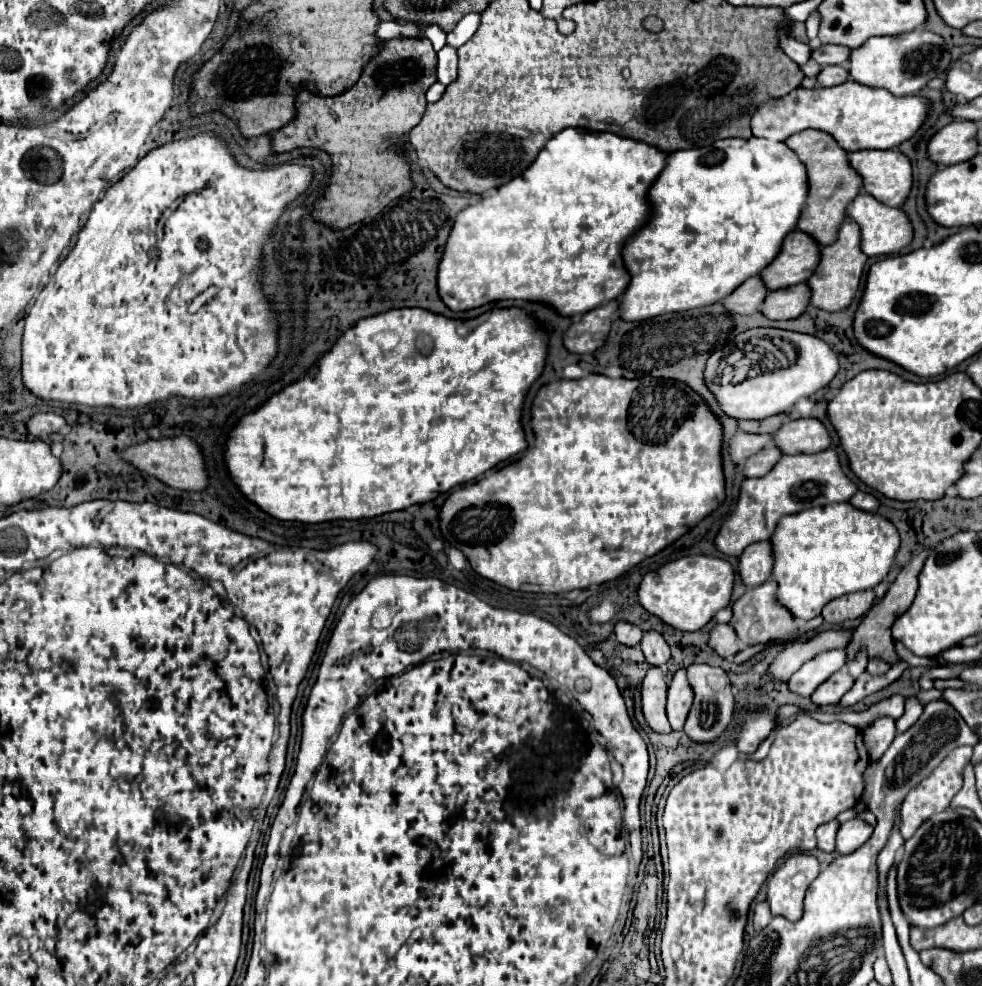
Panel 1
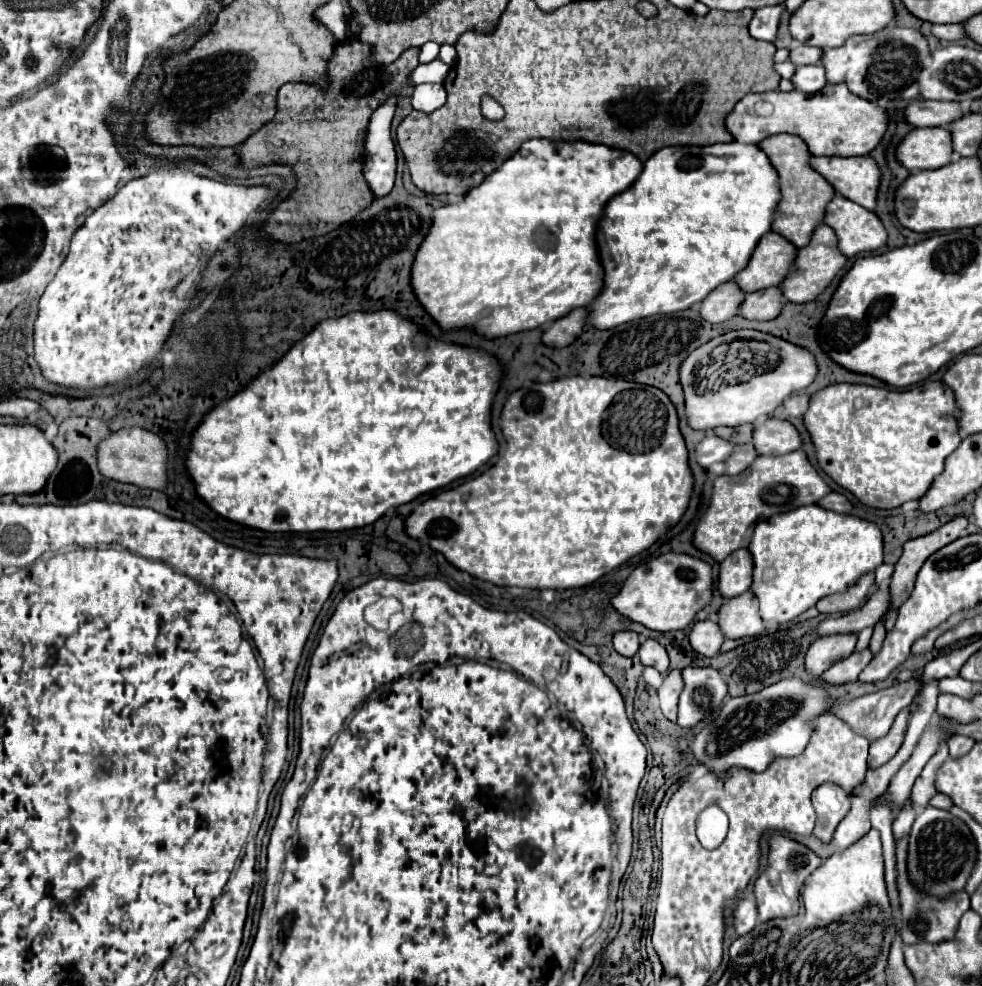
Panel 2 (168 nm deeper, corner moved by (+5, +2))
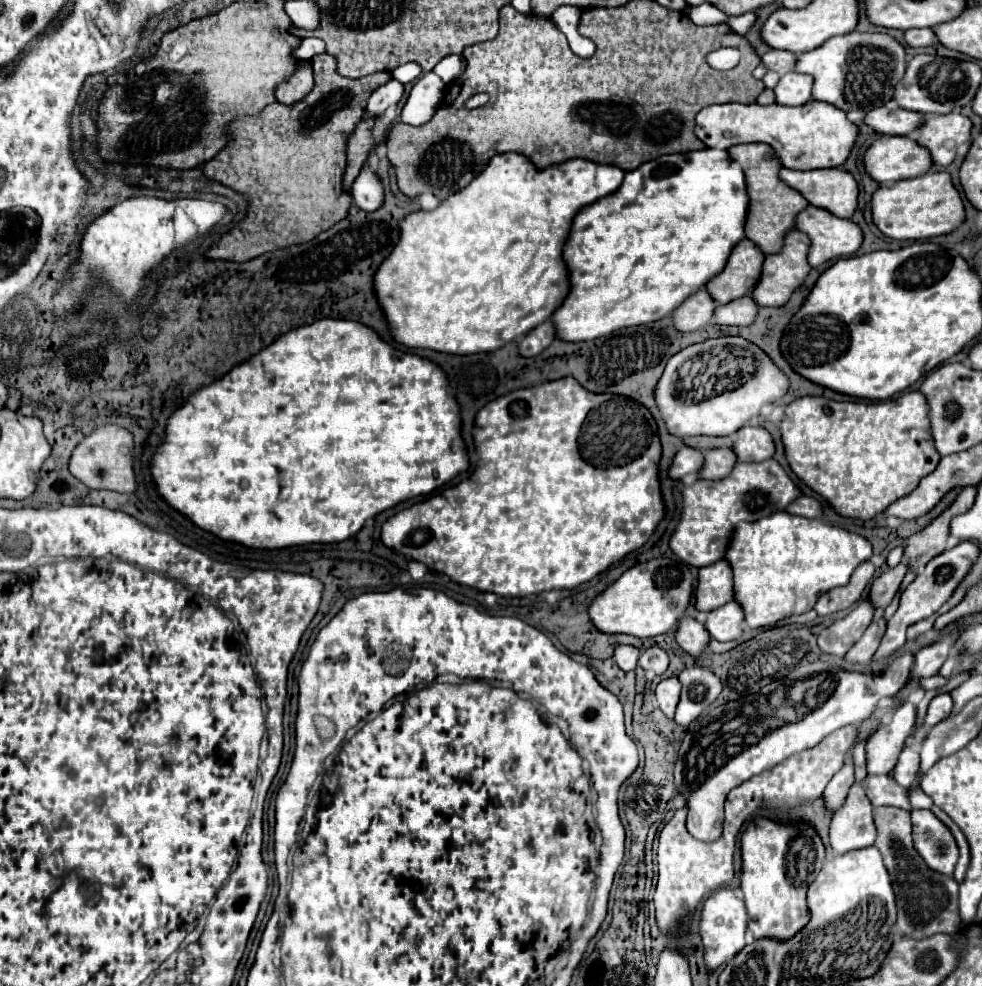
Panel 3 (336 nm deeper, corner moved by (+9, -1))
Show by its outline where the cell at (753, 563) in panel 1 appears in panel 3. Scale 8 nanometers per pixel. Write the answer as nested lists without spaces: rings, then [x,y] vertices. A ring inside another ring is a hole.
[[[720,559],[708,567],[700,569],[698,587],[696,587],[696,609],[714,611],[734,599],[734,581],[732,567],[726,559]]]

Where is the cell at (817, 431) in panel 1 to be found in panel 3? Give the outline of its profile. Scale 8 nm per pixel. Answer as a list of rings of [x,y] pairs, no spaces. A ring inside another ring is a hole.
[[[742,427],[734,433],[734,451],[738,461],[766,461],[774,457],[776,445],[764,427]]]

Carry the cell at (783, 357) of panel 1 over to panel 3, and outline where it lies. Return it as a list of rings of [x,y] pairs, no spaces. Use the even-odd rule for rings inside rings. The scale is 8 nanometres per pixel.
[[[718,337],[706,339],[702,343],[690,345],[680,353],[672,355],[666,363],[664,375],[656,387],[656,405],[662,411],[666,427],[676,437],[690,435],[732,435],[742,429],[752,417],[760,415],[760,409],[768,403],[774,403],[786,395],[790,379],[782,373],[780,367],[752,341],[744,337]]]

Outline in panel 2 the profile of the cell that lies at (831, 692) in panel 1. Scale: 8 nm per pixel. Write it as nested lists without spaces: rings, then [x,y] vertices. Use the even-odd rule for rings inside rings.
[[[864,648],[860,652],[850,654],[848,658],[836,662],[830,670],[826,670],[822,674],[822,678],[828,680],[830,684],[854,682],[854,680],[858,680],[858,674],[864,670],[864,666],[868,666],[870,660],[872,660],[872,652],[870,652],[870,648]]]

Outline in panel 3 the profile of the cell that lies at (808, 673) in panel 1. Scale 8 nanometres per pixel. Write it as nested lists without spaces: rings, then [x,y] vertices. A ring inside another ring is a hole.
[[[862,599],[846,617],[834,621],[818,635],[818,647],[826,655],[844,657],[846,651],[864,635],[872,621],[872,605],[868,599]]]

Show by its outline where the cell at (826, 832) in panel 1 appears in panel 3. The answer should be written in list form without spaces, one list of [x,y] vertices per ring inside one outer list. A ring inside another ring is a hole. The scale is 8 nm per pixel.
[[[848,759],[846,765],[830,779],[830,783],[822,793],[822,803],[828,813],[836,813],[836,809],[844,805],[852,783],[854,783],[854,765],[852,765],[852,759]]]

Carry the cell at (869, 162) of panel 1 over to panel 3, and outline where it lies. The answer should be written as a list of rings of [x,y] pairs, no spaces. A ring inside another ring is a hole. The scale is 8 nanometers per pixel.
[[[844,167],[836,169],[780,169],[782,181],[800,191],[810,205],[824,207],[838,217],[850,219],[858,207],[858,183]]]

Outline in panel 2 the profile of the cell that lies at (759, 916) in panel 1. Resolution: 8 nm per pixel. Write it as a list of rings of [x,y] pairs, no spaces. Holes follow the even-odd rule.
[[[748,898],[736,902],[736,906],[732,910],[732,916],[734,916],[734,930],[736,930],[736,934],[738,936],[748,934],[758,924],[756,902],[754,900],[748,900]]]

